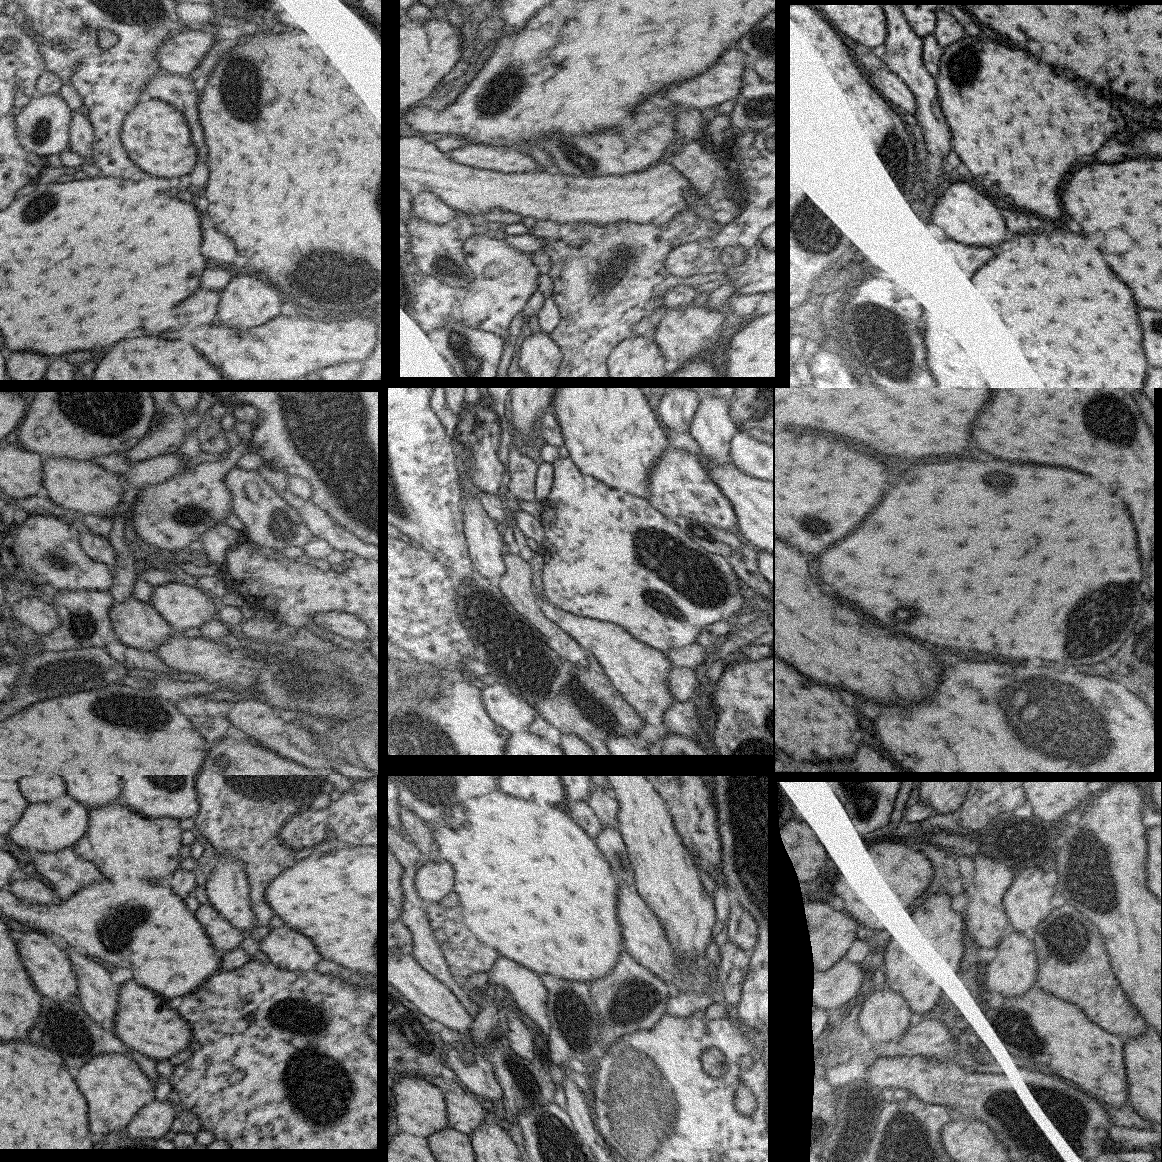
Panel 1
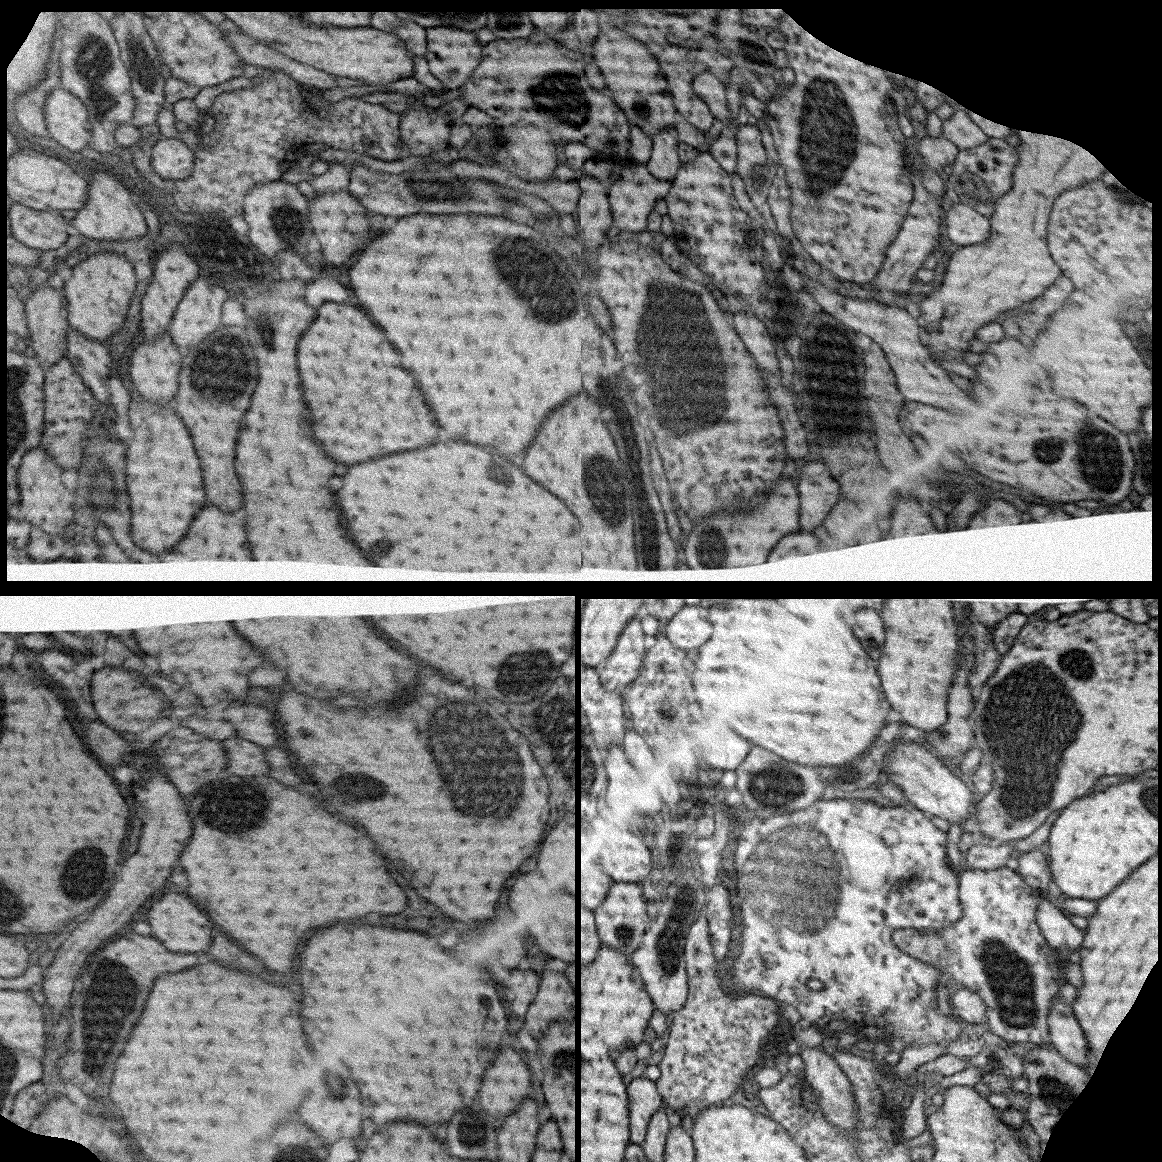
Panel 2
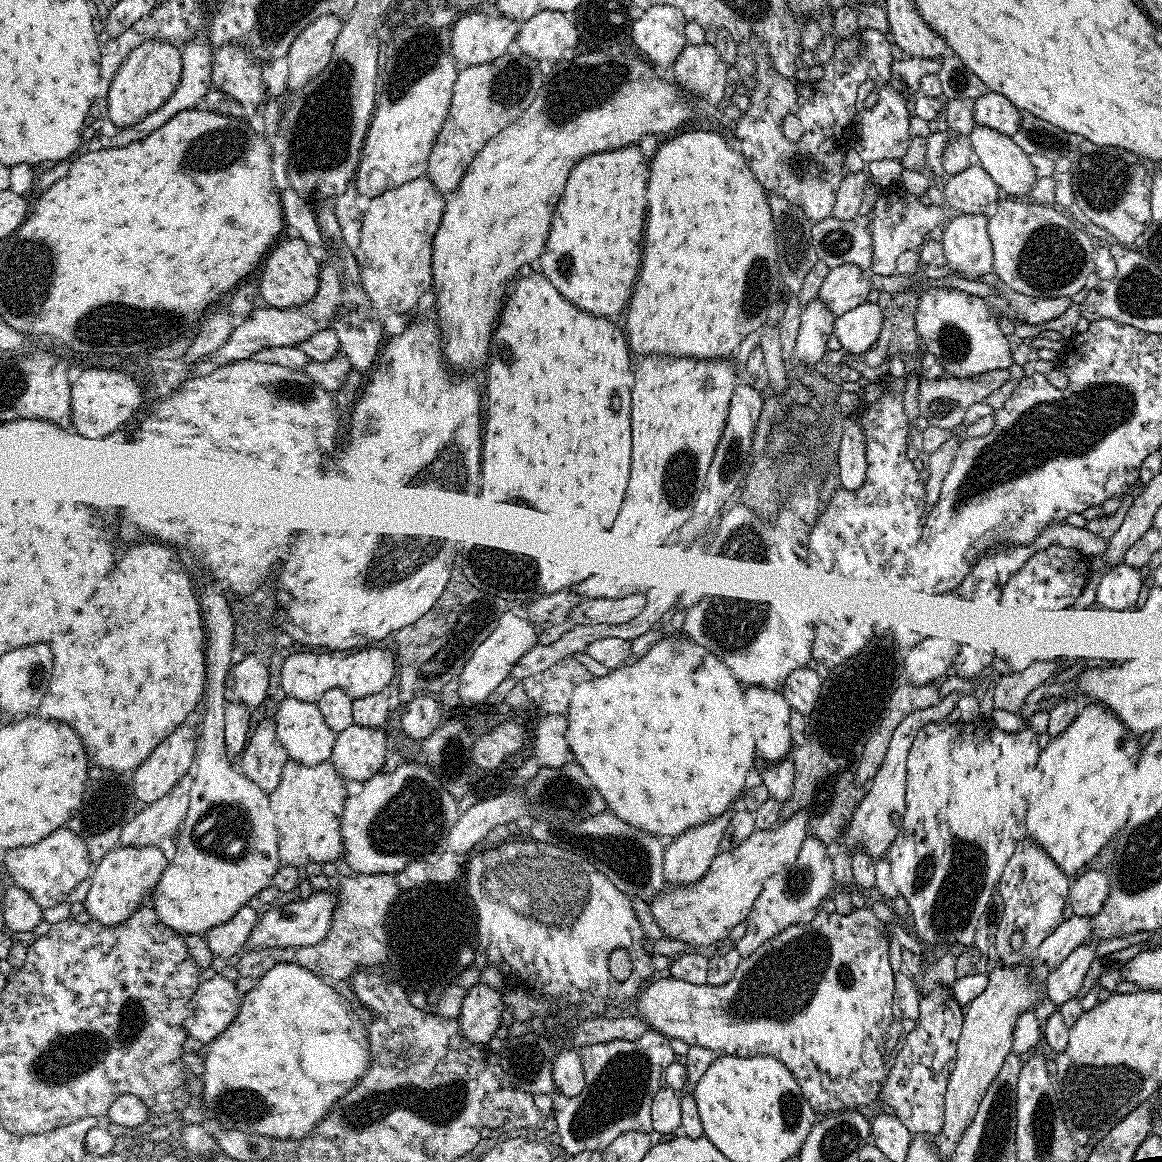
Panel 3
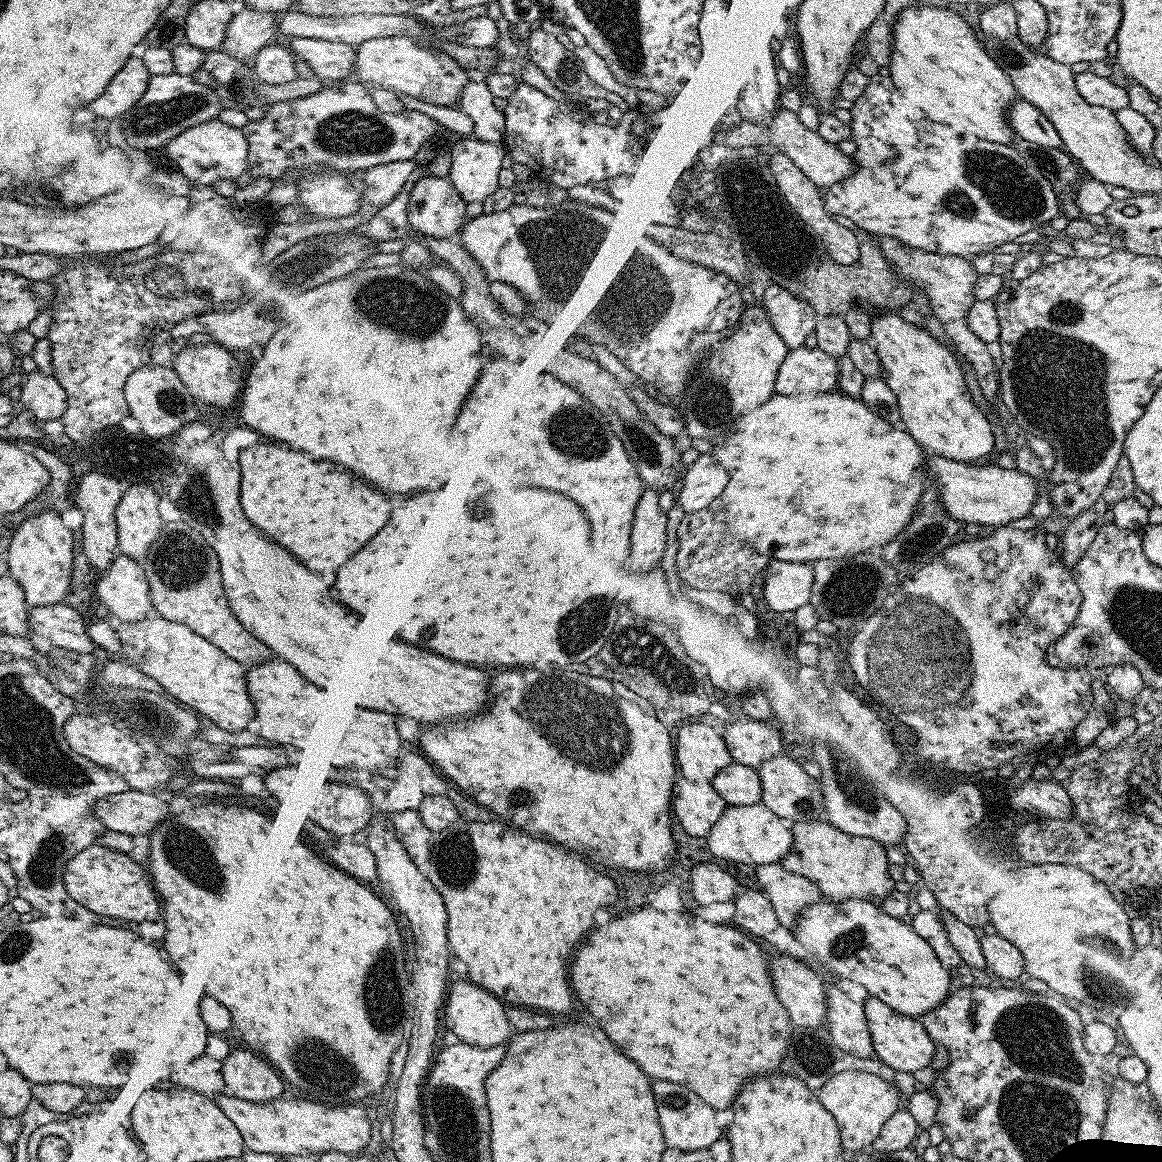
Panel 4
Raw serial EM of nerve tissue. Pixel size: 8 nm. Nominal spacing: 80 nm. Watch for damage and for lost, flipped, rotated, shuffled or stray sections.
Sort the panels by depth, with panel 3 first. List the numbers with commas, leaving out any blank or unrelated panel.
3, 1, 4, 2

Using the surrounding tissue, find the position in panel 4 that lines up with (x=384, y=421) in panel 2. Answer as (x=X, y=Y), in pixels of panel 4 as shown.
(x=340, y=522)

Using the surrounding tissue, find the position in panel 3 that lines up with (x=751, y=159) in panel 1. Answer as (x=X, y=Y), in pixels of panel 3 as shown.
(x=853, y=83)

